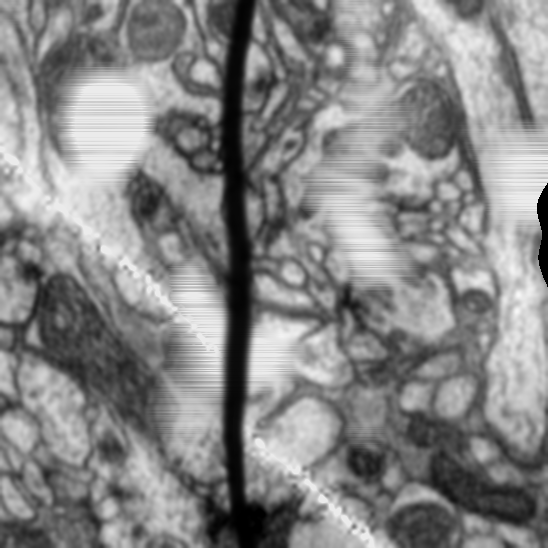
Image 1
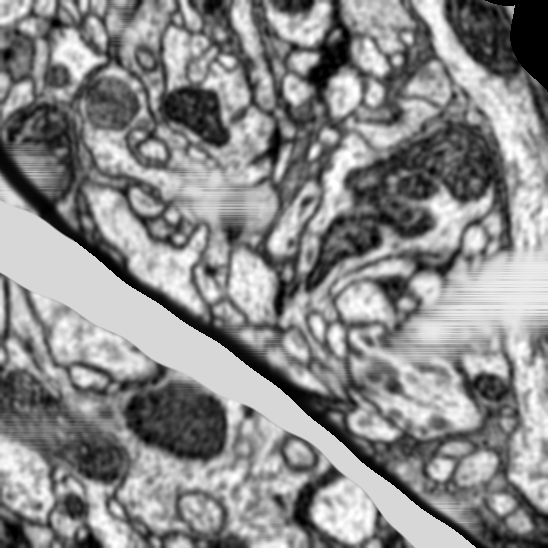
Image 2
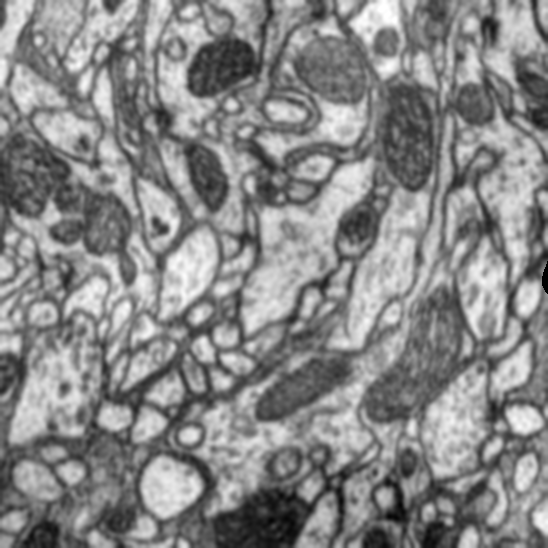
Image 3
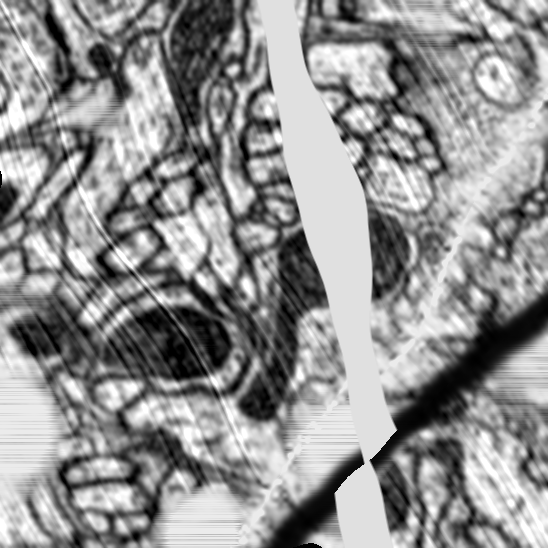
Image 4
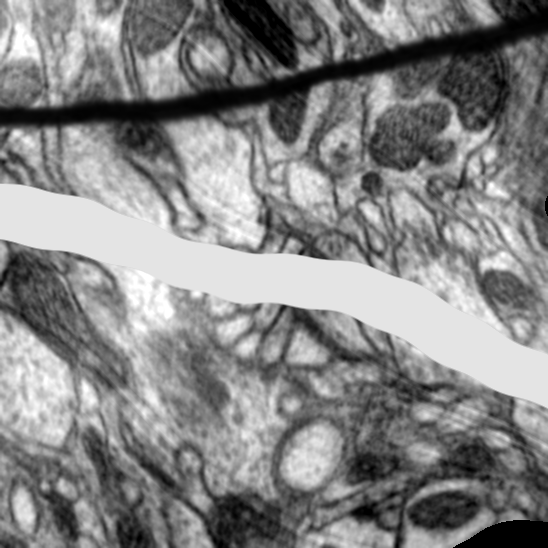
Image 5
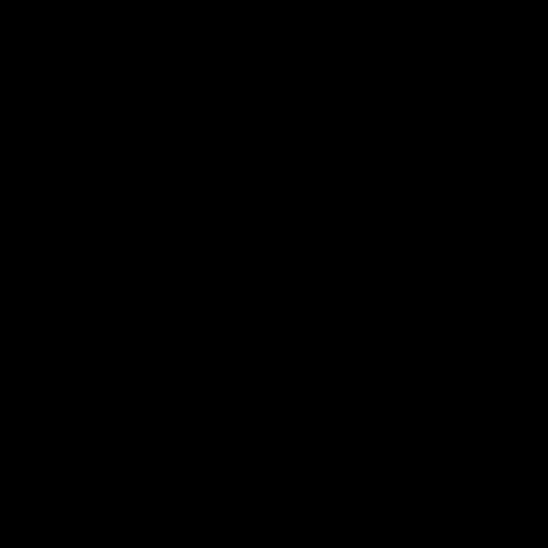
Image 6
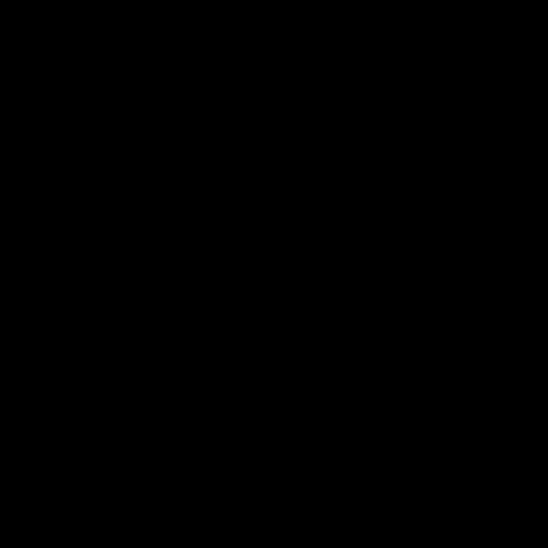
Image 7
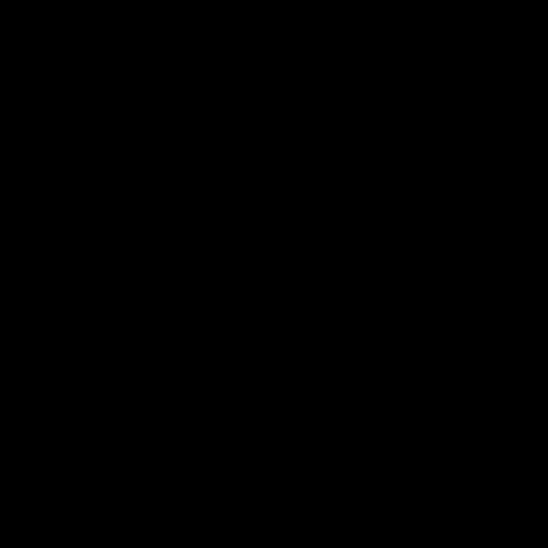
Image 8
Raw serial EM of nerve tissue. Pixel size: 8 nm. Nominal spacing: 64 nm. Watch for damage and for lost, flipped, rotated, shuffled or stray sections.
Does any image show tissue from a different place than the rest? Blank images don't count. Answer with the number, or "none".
4

